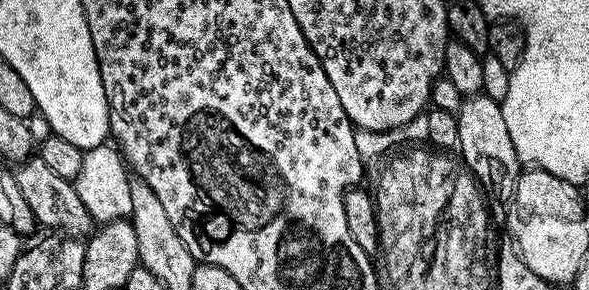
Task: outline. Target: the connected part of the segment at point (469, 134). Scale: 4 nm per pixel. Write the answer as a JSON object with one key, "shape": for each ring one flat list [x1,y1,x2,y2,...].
{"shape":[[482,93,464,98,459,110,459,146,462,162,475,176,496,220,508,218,521,174,521,164,517,149,513,149,513,137,509,137,509,128,505,126,505,113,502,102,491,99]]}

